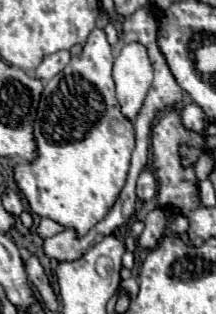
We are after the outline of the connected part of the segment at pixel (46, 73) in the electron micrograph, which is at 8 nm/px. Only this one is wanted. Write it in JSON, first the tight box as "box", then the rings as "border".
{"box":[36,51,70,79],"border":[[[58,51],[58,53],[52,53],[52,55],[48,55],[42,63],[40,63],[40,67],[36,69],[36,77],[38,79],[52,79],[54,75],[58,75],[66,65],[68,65],[68,61],[70,61],[70,51]]]}

